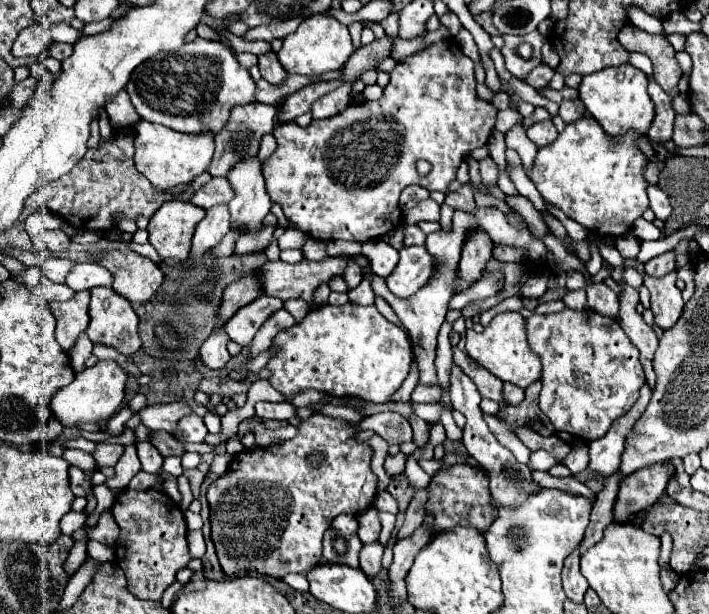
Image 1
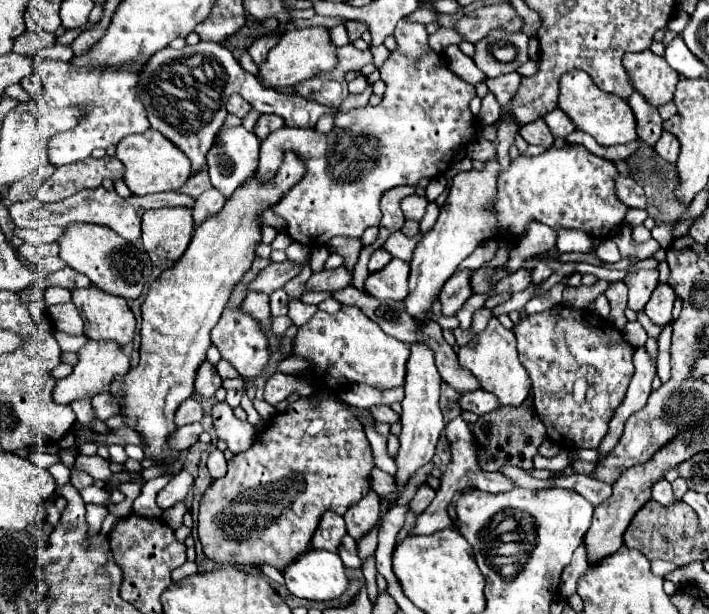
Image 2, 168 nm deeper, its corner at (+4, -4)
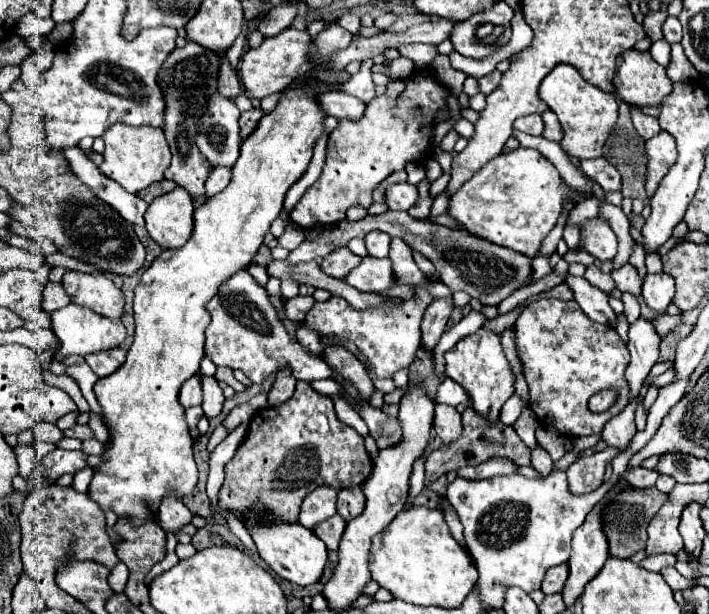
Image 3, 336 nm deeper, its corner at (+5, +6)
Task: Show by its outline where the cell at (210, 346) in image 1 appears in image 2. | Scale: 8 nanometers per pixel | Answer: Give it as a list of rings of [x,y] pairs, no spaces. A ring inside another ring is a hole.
[[[203,361],[203,365],[197,369],[197,377],[195,377],[195,389],[205,395],[205,397],[213,397],[215,391],[221,387],[221,377],[215,369],[215,365],[211,365],[209,361]]]

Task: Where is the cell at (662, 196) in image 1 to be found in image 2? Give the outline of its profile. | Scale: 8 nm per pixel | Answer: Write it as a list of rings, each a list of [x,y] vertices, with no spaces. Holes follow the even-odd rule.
[[[619,177],[619,181],[617,181],[617,197],[629,207],[637,207],[637,209],[647,207],[647,197],[645,197],[643,189],[633,179]]]

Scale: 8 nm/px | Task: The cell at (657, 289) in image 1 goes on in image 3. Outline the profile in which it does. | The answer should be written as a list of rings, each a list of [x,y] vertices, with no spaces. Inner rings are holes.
[[[648,273],[642,283],[642,297],[654,311],[666,311],[674,297],[674,279],[666,273]]]

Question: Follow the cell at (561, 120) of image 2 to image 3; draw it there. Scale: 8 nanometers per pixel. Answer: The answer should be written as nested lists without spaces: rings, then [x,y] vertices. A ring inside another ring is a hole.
[[[544,111],[542,113],[542,121],[544,121],[544,133],[542,133],[542,137],[560,143],[560,139],[562,139],[562,127],[558,125],[558,119],[554,117],[554,113]]]

